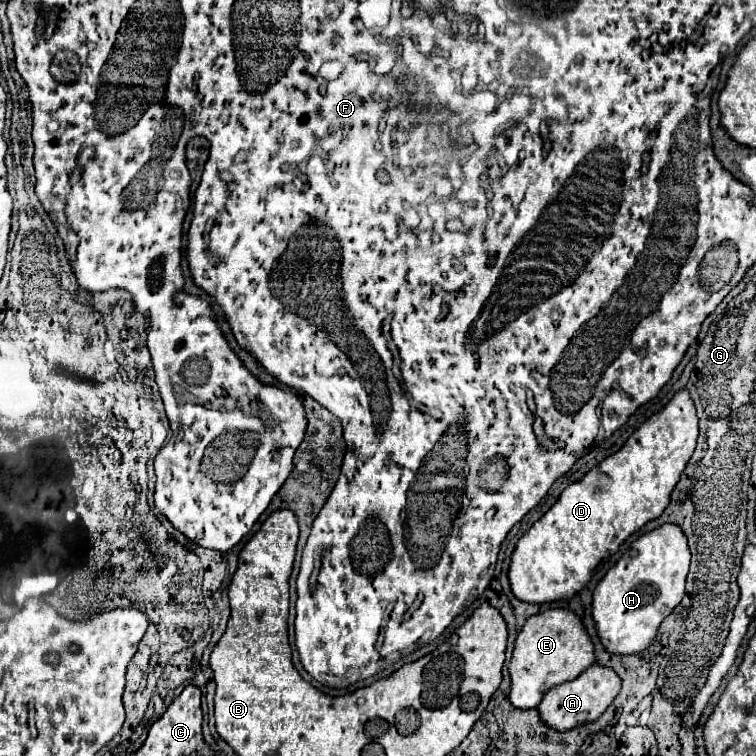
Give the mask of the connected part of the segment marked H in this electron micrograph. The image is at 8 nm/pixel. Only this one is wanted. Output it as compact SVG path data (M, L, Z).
M667 523L639 537L631 545L631 549L607 571L607 575L599 581L599 585L593 591L593 605L591 605L595 631L605 651L613 655L637 655L653 643L661 621L681 603L685 595L685 577L689 573L689 559L691 553L687 549L687 537L681 533L677 525Z

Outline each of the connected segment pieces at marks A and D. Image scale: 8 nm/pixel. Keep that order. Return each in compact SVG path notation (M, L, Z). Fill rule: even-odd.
M591 665L589 669L585 669L585 673L581 673L581 677L549 689L549 693L545 693L545 697L541 699L541 705L537 705L537 711L541 715L541 721L545 725L549 725L551 729L569 731L583 723L591 723L601 713L605 713L605 709L617 697L619 689L621 689L621 679L617 677L617 673L613 669L601 667L601 665Z
M683 389L675 393L675 397L661 411L651 415L617 453L603 459L581 481L569 485L557 503L517 541L507 573L513 595L525 603L551 603L571 599L577 591L581 591L593 577L593 569L603 557L613 555L631 533L639 531L645 523L657 519L665 511L671 491L685 471L687 461L691 459L697 435L699 427L695 405L689 397L689 391Z

